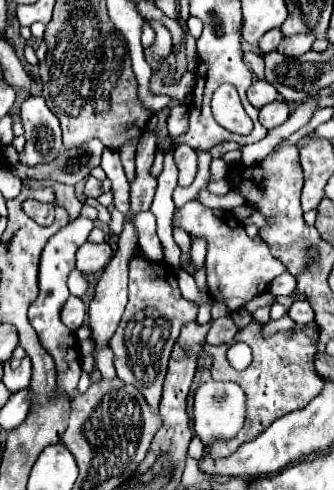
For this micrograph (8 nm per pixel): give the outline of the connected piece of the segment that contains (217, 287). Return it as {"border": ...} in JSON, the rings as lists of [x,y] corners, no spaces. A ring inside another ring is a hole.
{"border":[[[190,201],[174,215],[174,225],[184,227],[192,235],[204,235],[208,241],[206,255],[206,283],[208,292],[214,299],[224,299],[230,311],[238,311],[254,295],[266,291],[270,281],[286,271],[282,261],[278,261],[266,241],[250,239],[244,231],[244,225],[228,211],[204,207],[198,201]]]}

